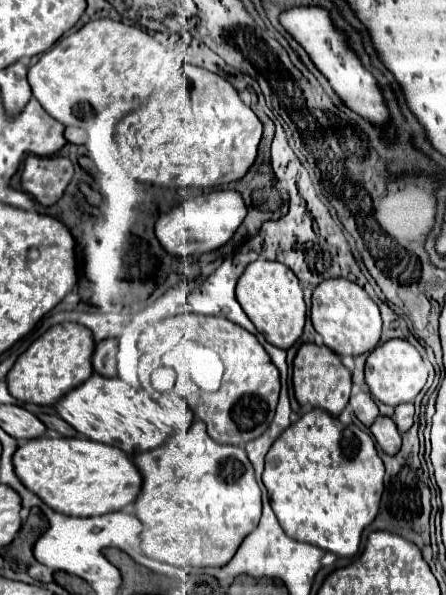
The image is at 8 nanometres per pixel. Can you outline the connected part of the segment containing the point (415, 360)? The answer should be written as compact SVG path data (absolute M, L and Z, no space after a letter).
M391 339L379 347L375 347L365 363L365 381L369 385L371 395L391 407L397 407L401 403L411 403L417 393L423 389L427 381L427 367L419 355L419 351L403 339Z

